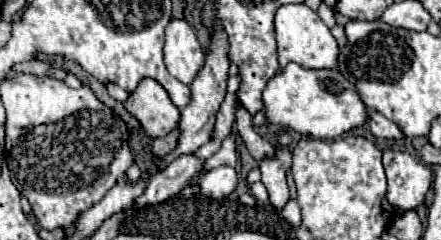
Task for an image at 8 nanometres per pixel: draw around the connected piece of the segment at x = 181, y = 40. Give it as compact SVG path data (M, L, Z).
M172 19L166 25L166 43L164 43L164 63L170 75L174 75L184 85L190 85L204 63L204 53L200 43L182 19Z

